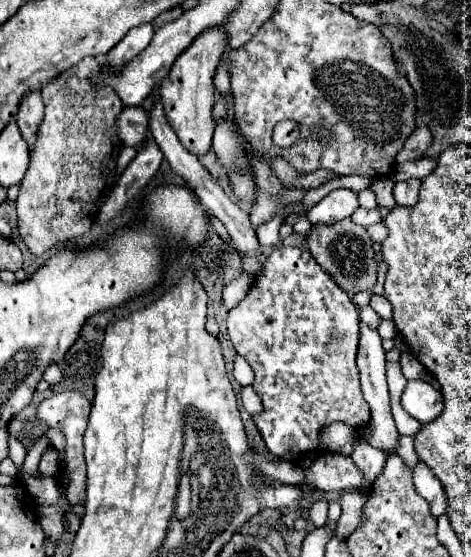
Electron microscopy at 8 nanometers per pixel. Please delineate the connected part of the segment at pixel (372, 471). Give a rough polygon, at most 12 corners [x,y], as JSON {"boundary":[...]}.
{"boundary":[[366,439],[356,441],[350,457],[366,479],[382,473],[386,453]]}

